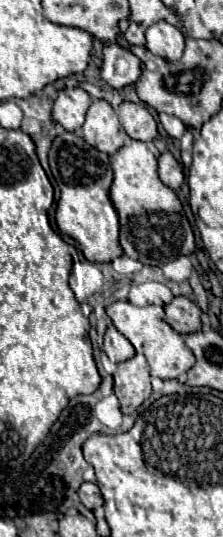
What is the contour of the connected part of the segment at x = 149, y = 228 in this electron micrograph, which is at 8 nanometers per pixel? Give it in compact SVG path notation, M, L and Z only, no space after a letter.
M128 140L112 154L114 182L110 186L110 200L120 220L120 248L126 256L146 266L164 266L178 256L192 254L196 248L192 226L178 196L158 178L158 156L160 150L152 142L140 140Z

